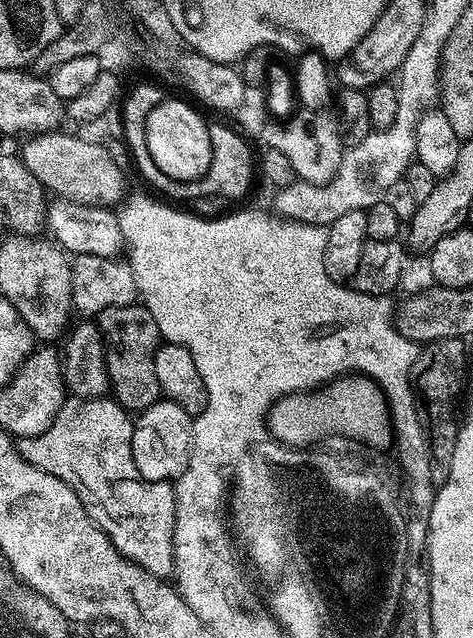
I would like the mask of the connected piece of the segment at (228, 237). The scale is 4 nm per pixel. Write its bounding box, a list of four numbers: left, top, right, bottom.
[117,197,434,488]

